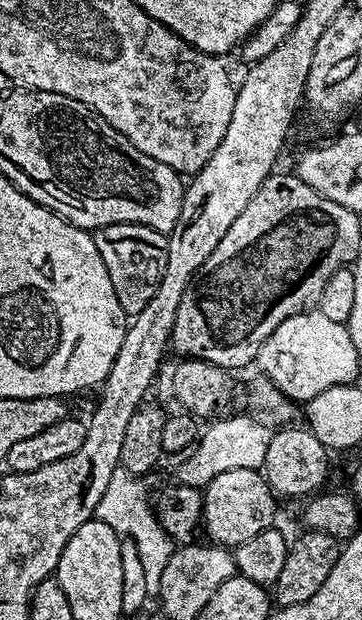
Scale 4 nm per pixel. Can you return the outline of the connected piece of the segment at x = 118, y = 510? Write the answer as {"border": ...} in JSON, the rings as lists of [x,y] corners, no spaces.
{"border":[[[120,465],[112,472],[108,480],[108,487],[95,510],[95,519],[108,524],[119,536],[130,537],[140,556],[140,562],[144,569],[146,592],[150,598],[157,597],[160,590],[160,578],[163,576],[164,567],[174,554],[176,544],[172,538],[164,532],[163,526],[158,522],[157,513],[148,500],[147,479],[140,476],[130,476],[127,468]]]}

